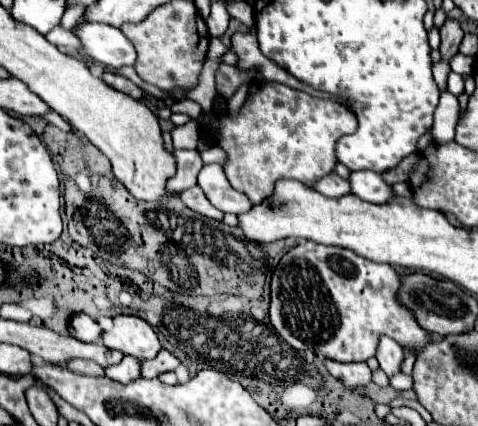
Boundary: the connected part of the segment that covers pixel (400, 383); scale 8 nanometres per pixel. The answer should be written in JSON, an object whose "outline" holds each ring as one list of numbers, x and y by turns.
{"outline":[[398,372,398,374,390,376,388,380,390,380,390,388,394,388,394,390,412,390,412,376]]}

